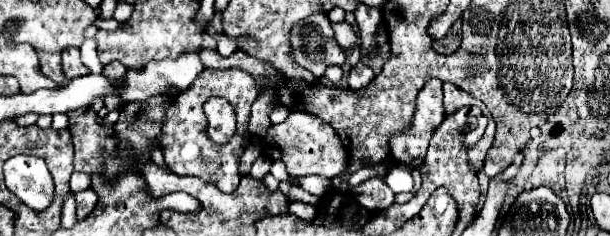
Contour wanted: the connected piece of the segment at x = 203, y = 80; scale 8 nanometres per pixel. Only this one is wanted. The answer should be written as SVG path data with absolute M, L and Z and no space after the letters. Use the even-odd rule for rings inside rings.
M205 69L201 77L181 95L177 95L167 109L167 121L163 125L163 155L167 161L167 167L177 175L193 175L207 183L217 185L225 193L233 193L241 181L239 175L239 159L245 151L245 147L251 141L251 133L247 129L251 105L257 99L257 91L261 85L257 85L249 75L245 75L239 69ZM209 97L225 97L235 113L237 113L237 131L233 139L225 145L215 145L207 139L207 120L203 112L203 105Z

